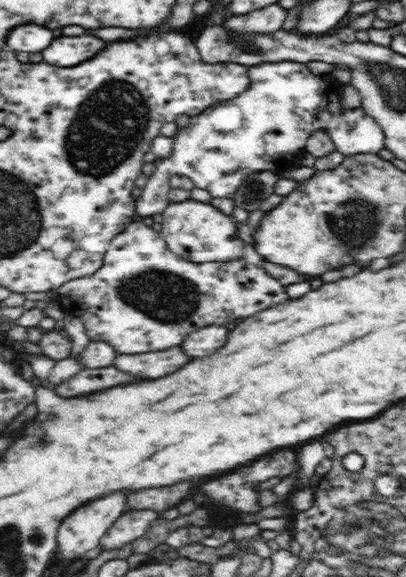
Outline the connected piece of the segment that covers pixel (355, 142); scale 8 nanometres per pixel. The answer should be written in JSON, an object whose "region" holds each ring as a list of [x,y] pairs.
{"region":[[[280,60],[280,62],[264,62],[262,64],[254,65],[249,68],[251,84],[247,88],[247,91],[242,92],[240,95],[237,95],[235,99],[228,100],[227,102],[219,102],[214,106],[208,107],[206,110],[202,111],[199,115],[193,116],[190,119],[190,124],[186,127],[180,127],[177,130],[176,136],[173,140],[172,154],[170,158],[158,159],[155,162],[156,169],[154,170],[153,175],[148,179],[148,182],[143,186],[141,193],[137,198],[135,198],[135,216],[137,219],[143,217],[152,216],[153,214],[161,213],[170,203],[168,198],[168,190],[170,190],[170,178],[172,175],[187,176],[188,179],[194,181],[196,188],[203,188],[207,190],[210,195],[214,198],[234,198],[236,190],[240,188],[240,185],[243,183],[243,180],[246,176],[250,176],[254,173],[271,171],[278,164],[284,162],[285,160],[294,160],[295,157],[299,158],[306,148],[306,141],[310,138],[311,134],[318,131],[324,131],[328,134],[331,141],[335,146],[335,150],[341,152],[344,156],[350,155],[363,155],[363,154],[376,154],[378,150],[384,148],[384,133],[383,129],[380,128],[380,125],[371,117],[365,114],[363,108],[360,107],[358,110],[341,110],[341,93],[342,93],[342,84],[338,82],[332,74],[326,75],[316,75],[313,74],[306,64],[300,62],[294,62],[293,60]]]}

